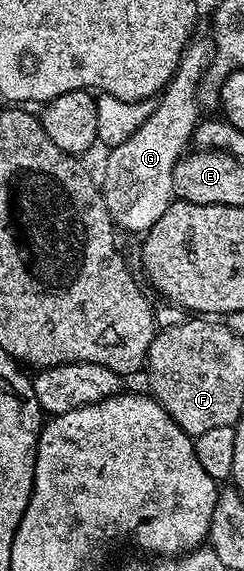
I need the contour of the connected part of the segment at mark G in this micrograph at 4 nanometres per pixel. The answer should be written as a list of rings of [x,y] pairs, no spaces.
[[[192,38],[181,53],[175,78],[163,88],[157,99],[159,104],[154,104],[148,119],[128,140],[106,152],[107,164],[103,167],[101,190],[116,228],[146,233],[173,201],[173,169],[188,150],[195,128],[201,122],[198,86],[203,82],[203,75],[213,54],[212,44],[203,39]]]

